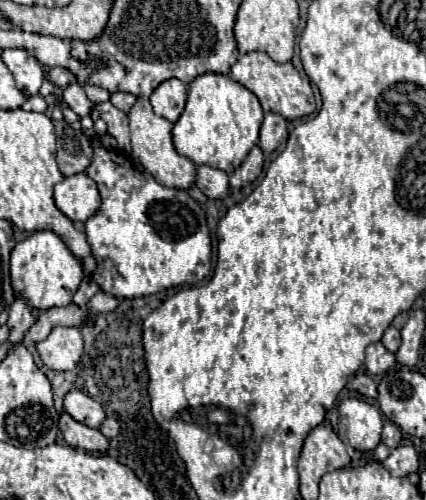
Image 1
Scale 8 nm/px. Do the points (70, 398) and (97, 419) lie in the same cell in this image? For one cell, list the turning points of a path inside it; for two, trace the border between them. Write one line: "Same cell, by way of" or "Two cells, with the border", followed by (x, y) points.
Same cell, by way of (85, 405)

